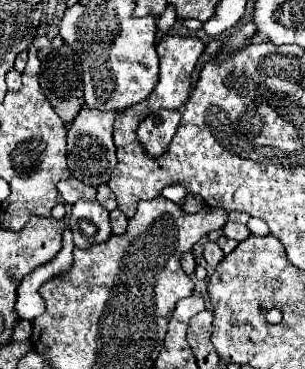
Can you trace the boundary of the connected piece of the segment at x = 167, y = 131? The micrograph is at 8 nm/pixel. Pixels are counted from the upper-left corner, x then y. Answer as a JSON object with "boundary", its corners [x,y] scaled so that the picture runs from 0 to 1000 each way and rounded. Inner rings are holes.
{"boundary":[[[528,295],[489,312],[449,350],[456,382],[475,393],[495,425],[521,425],[554,398],[580,344],[587,344],[593,306],[587,295]]]}

